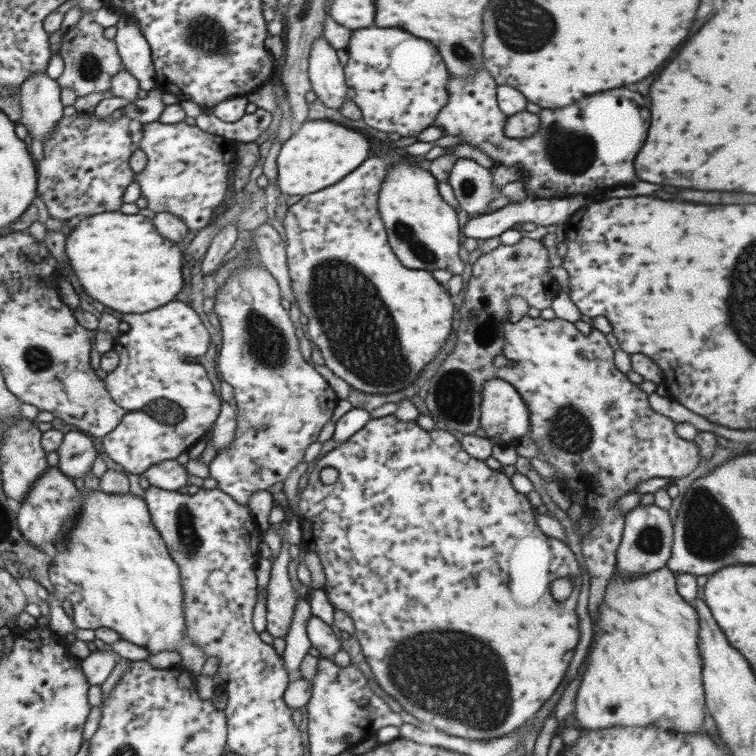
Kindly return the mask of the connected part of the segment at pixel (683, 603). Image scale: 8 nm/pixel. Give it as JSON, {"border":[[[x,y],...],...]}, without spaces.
{"border":[[[667,566],[640,576],[626,576],[615,569],[606,584],[600,612],[600,632],[594,636],[592,652],[588,656],[592,664],[588,664],[586,674],[582,676],[575,699],[575,719],[580,723],[580,728],[596,731],[614,727],[654,726],[682,734],[705,730],[706,697],[698,651],[700,620],[694,606],[677,591],[675,573]]]}

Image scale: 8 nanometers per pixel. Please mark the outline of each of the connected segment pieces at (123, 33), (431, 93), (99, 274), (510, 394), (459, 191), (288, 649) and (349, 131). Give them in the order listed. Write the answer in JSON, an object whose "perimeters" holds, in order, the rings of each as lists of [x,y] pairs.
{"perimeters":[[[[122,14],[117,22],[117,33],[114,38],[121,56],[121,64],[132,73],[141,89],[146,91],[155,88],[155,68],[151,58],[151,46],[140,31],[136,20]]],[[[376,26],[358,28],[351,32],[346,48],[349,60],[344,66],[347,98],[358,105],[362,120],[368,126],[382,132],[397,132],[401,137],[418,137],[423,130],[431,127],[438,112],[448,102],[448,80],[450,73],[438,49],[424,40],[400,28],[380,28]]],[[[120,210],[82,218],[66,235],[64,246],[66,257],[70,259],[70,266],[74,269],[84,291],[122,314],[148,312],[176,300],[176,294],[184,286],[183,250],[181,242],[177,243],[160,235],[152,219],[139,213],[124,214]]],[[[494,378],[483,386],[481,433],[498,438],[504,444],[514,443],[522,436],[530,435],[530,412],[516,388]]],[[[458,158],[447,182],[452,186],[461,213],[485,215],[501,193],[494,185],[490,169],[473,159]]],[[[308,599],[298,600],[291,626],[284,636],[285,651],[282,654],[286,671],[288,671],[288,682],[303,678],[300,665],[308,650],[312,648],[306,627],[313,615],[310,612]]],[[[317,119],[306,120],[294,131],[292,137],[284,142],[276,159],[277,186],[284,194],[292,196],[306,196],[318,192],[323,188],[340,182],[344,176],[354,172],[368,158],[371,143],[359,130],[338,124],[334,120]]]]}

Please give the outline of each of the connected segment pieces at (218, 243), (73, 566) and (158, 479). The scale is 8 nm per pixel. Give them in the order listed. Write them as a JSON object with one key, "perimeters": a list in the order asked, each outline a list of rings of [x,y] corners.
{"perimeters":[[[[226,224],[210,242],[208,250],[202,259],[201,270],[204,276],[214,274],[227,258],[234,253],[237,229],[235,224]]],[[[91,491],[82,496],[78,524],[68,536],[56,540],[57,553],[48,570],[50,582],[58,595],[62,600],[70,600],[73,606],[75,626],[90,630],[110,628],[119,634],[120,639],[140,645],[152,654],[178,651],[178,646],[187,640],[180,567],[172,559],[160,531],[154,527],[144,499],[131,493],[108,494],[101,491]]],[[[176,459],[163,460],[154,464],[142,475],[146,476],[151,486],[163,490],[177,491],[184,486],[188,486],[189,475],[186,466],[179,464]]]]}

